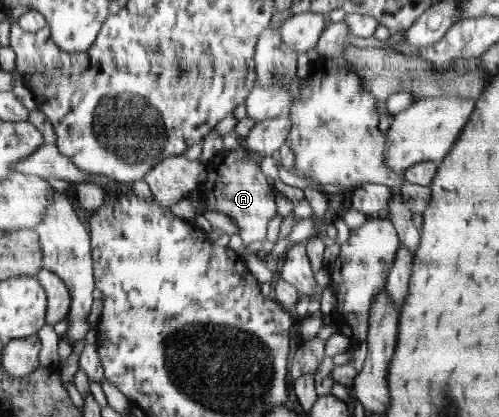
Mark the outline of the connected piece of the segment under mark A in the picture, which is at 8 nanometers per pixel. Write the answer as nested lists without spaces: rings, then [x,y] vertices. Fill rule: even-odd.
[[[238,143],[235,149],[223,149],[208,163],[208,168],[208,177],[196,188],[201,200],[201,210],[196,214],[220,212],[232,218],[245,247],[253,248],[266,242],[269,220],[276,215],[277,198],[261,170],[259,158]]]

